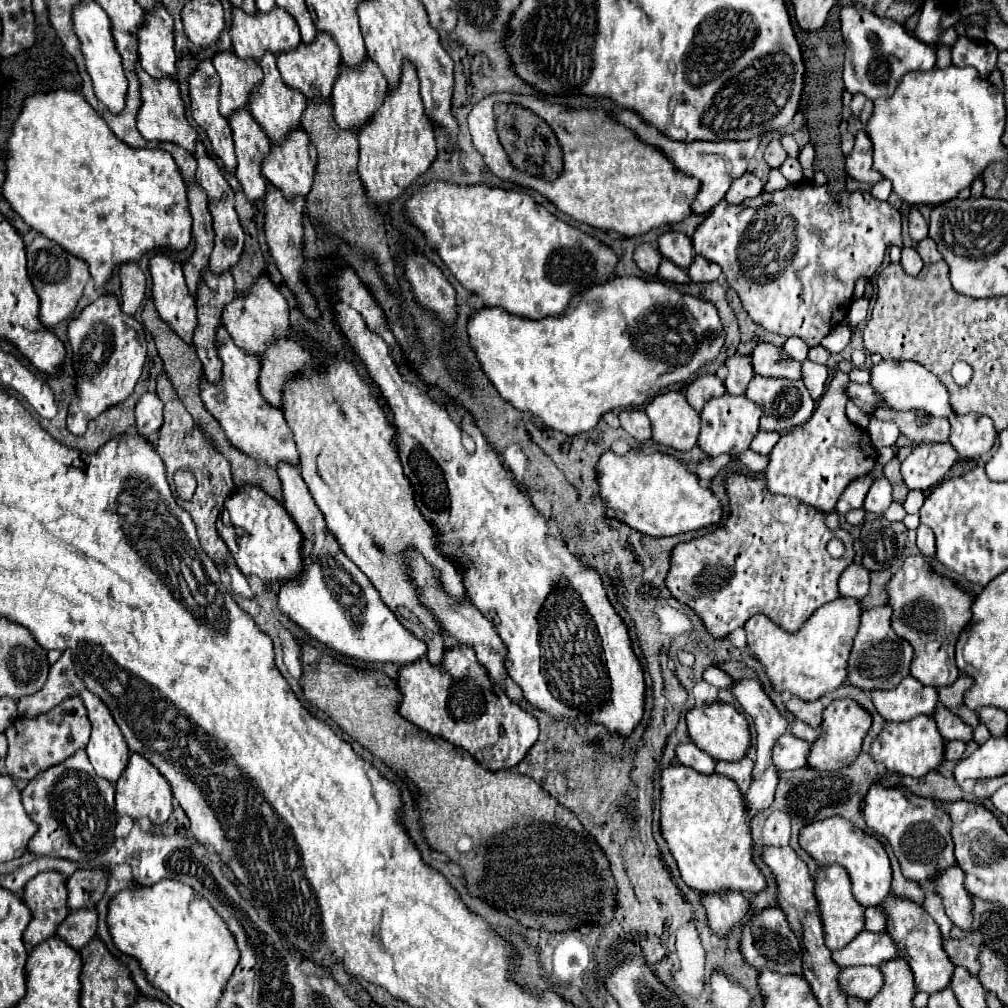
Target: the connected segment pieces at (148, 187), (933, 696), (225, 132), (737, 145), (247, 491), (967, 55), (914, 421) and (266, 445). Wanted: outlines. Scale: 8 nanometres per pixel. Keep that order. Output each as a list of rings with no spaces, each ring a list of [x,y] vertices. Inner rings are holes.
[[[58,88],[58,90],[52,90],[52,92],[44,92],[44,94],[38,92],[38,94],[26,96],[24,108],[18,114],[18,118],[16,118],[16,122],[12,126],[12,134],[8,138],[6,180],[2,184],[2,196],[10,202],[10,206],[22,216],[22,220],[28,226],[32,226],[40,234],[48,236],[50,240],[56,240],[62,248],[66,248],[74,256],[86,260],[88,266],[90,266],[90,276],[92,276],[96,288],[102,288],[106,284],[106,280],[110,278],[112,270],[116,266],[120,266],[122,262],[138,262],[142,258],[142,254],[146,254],[148,250],[156,250],[156,248],[158,250],[184,250],[190,244],[190,238],[192,238],[192,218],[190,218],[190,212],[188,212],[186,184],[182,180],[182,174],[180,174],[174,158],[168,152],[164,152],[164,150],[128,148],[126,144],[120,144],[120,140],[116,140],[116,134],[108,128],[104,118],[98,116],[96,110],[76,90],[62,90],[62,88]]]
[[[906,676],[894,690],[872,690],[866,692],[874,702],[876,710],[888,722],[906,722],[914,714],[932,714],[938,702],[938,692],[932,686],[916,682],[912,676]]]
[[[204,60],[196,66],[196,70],[188,78],[190,90],[190,106],[192,118],[202,126],[212,142],[216,156],[224,162],[224,166],[234,172],[236,156],[234,156],[234,142],[230,134],[230,124],[220,116],[218,110],[218,88],[220,78],[210,60]]]
[[[606,106],[606,110],[608,110],[608,114],[614,120],[618,120],[620,124],[624,124],[628,130],[634,130],[634,134],[636,134],[638,140],[642,140],[644,144],[654,146],[662,154],[666,154],[666,158],[678,170],[682,170],[684,174],[700,180],[700,190],[696,194],[696,200],[692,202],[692,212],[694,214],[706,214],[706,212],[710,212],[724,198],[724,194],[730,188],[732,180],[736,180],[738,176],[742,176],[746,172],[748,162],[754,156],[754,152],[758,148],[758,142],[760,142],[760,140],[748,140],[748,142],[730,142],[730,140],[724,140],[724,142],[676,142],[676,140],[670,140],[664,134],[660,134],[656,128],[652,128],[650,124],[646,124],[634,112],[618,110],[616,106],[610,106],[610,108]]]
[[[240,486],[226,500],[226,508],[230,510],[230,524],[218,520],[218,532],[244,576],[256,574],[264,584],[270,584],[272,580],[292,580],[302,572],[302,534],[276,498],[268,496],[260,486]],[[236,528],[244,528],[248,534],[236,536]]]
[[[960,36],[952,46],[952,64],[954,66],[972,66],[982,78],[988,78],[996,68],[998,48],[988,42],[974,42]]]
[[[886,406],[876,408],[876,412],[872,412],[870,416],[898,424],[900,432],[906,438],[910,438],[914,444],[940,444],[948,440],[948,432],[950,432],[948,418],[936,418],[920,410],[900,412],[900,410],[890,410]]]
[[[220,326],[216,332],[216,350],[222,360],[222,378],[220,382],[210,384],[202,374],[200,390],[202,390],[204,406],[220,422],[228,440],[244,454],[264,460],[272,468],[276,468],[278,462],[298,464],[296,442],[284,414],[280,412],[280,408],[268,406],[268,402],[264,402],[264,398],[260,396],[258,390],[260,360],[256,360],[256,356],[248,356],[248,352],[244,352],[242,348],[236,348],[236,344],[232,342],[224,326]]]

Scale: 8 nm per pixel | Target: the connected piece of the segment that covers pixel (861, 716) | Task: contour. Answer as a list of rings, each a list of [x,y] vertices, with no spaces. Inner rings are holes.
[[[842,698],[834,700],[824,708],[824,720],[820,724],[820,736],[816,742],[812,742],[810,752],[808,752],[808,766],[816,770],[840,770],[850,766],[862,748],[862,740],[872,724],[870,714],[860,708],[852,698]]]

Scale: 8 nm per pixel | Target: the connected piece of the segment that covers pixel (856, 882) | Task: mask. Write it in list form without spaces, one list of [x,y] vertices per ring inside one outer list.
[[[834,816],[826,820],[818,820],[816,824],[808,824],[808,828],[800,830],[800,846],[820,864],[820,866],[830,866],[830,864],[840,864],[852,882],[852,894],[860,906],[868,908],[866,910],[866,926],[864,930],[870,932],[882,932],[886,918],[884,912],[878,904],[884,902],[884,898],[890,894],[890,880],[892,880],[892,870],[890,870],[890,860],[888,854],[876,838],[864,834],[862,830],[854,828],[848,820]]]

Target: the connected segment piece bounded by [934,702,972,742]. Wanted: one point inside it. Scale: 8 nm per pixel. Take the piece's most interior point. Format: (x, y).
(952, 728)

